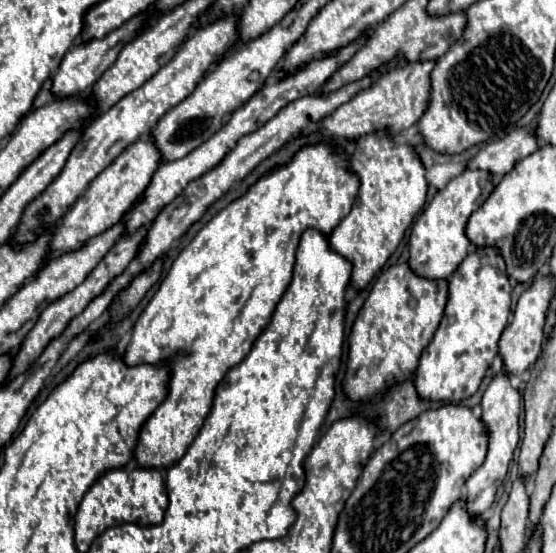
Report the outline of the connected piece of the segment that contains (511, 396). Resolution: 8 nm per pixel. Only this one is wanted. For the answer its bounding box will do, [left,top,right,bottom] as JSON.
[466,370,520,514]

